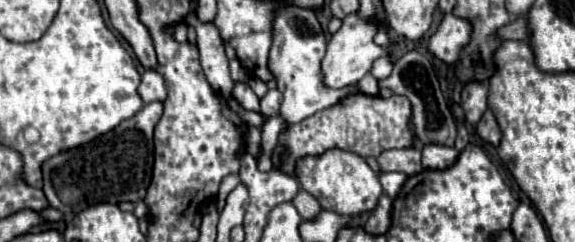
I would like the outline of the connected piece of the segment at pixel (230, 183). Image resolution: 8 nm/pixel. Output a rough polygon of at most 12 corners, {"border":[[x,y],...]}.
{"border":[[238,174],[223,179],[217,195],[221,213],[228,194],[240,183]]}

